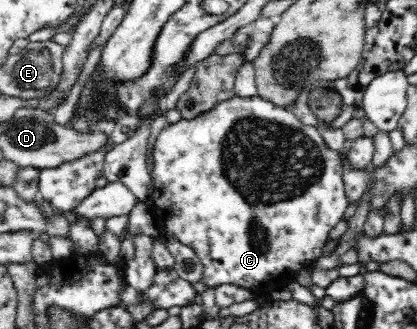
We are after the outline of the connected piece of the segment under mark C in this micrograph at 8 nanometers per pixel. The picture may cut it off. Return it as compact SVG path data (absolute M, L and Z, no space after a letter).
M258 94L254 97L234 96L218 103L216 107L198 114L193 120L180 120L167 123L160 131L152 151L152 191L148 199L148 209L155 219L170 234L174 234L180 243L188 245L196 253L204 267L202 282L209 287L218 285L236 285L258 294L267 295L272 289L284 287L294 279L305 266L323 255L323 248L328 240L328 233L340 223L346 207L350 204L345 194L343 182L342 160L346 157L346 149L334 151L330 149L316 126L304 125L285 107L280 107L270 100L262 99Z

